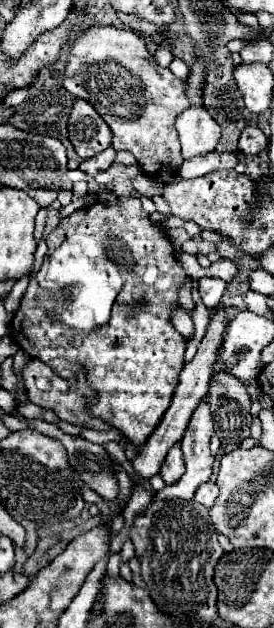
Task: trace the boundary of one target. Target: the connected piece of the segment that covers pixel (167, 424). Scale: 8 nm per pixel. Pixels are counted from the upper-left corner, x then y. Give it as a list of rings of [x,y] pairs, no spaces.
[[[218,310],[216,316],[214,316],[214,320],[210,322],[210,326],[208,326],[208,330],[206,330],[202,342],[200,342],[200,348],[198,348],[196,356],[184,366],[184,370],[182,370],[182,374],[180,374],[180,384],[178,384],[178,388],[176,388],[176,392],[174,392],[172,404],[170,404],[170,408],[166,410],[162,422],[160,422],[158,428],[152,432],[152,436],[146,440],[146,444],[144,444],[142,450],[140,450],[140,454],[132,460],[132,466],[134,466],[134,470],[136,470],[136,474],[138,474],[140,478],[148,480],[148,478],[152,478],[154,474],[160,472],[160,466],[162,466],[162,460],[166,458],[166,452],[168,452],[176,442],[182,440],[182,436],[184,436],[184,432],[186,432],[186,428],[188,428],[188,422],[190,422],[192,412],[194,412],[194,410],[198,408],[198,404],[206,398],[208,388],[210,388],[210,370],[212,370],[216,352],[218,352],[218,348],[220,348],[220,344],[222,344],[224,330],[226,330],[224,312]]]

